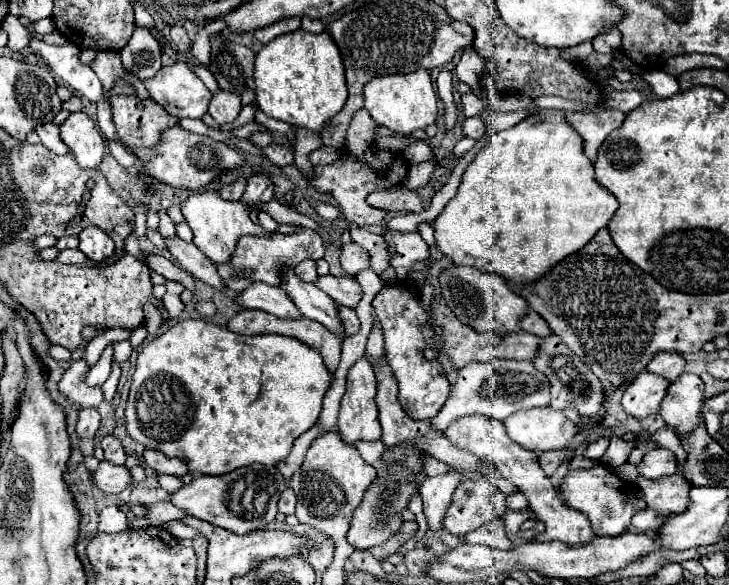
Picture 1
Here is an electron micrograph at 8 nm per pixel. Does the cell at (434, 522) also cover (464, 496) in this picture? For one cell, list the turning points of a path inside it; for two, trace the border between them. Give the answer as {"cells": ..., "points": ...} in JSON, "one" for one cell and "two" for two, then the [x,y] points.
{"cells":"two","points":[[443,527],[446,510],[450,506],[456,488],[459,488],[465,481],[479,478],[480,476]]}

